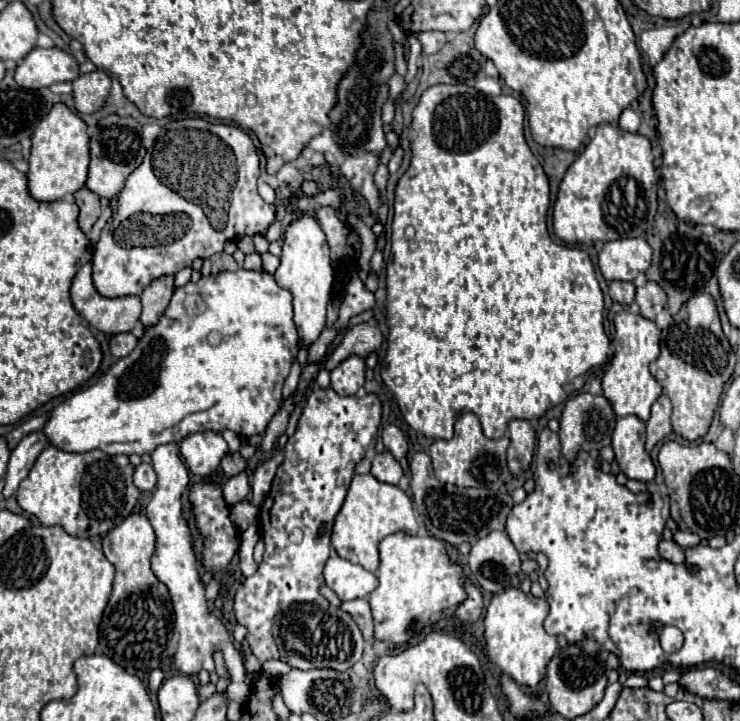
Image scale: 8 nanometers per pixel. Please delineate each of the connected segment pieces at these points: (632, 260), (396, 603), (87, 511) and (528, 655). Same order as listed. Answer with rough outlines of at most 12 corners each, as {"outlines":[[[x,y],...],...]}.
{"outlines":[[[645,239],[607,241],[607,281],[635,281],[651,265]],[[443,541],[379,543],[375,637],[401,647],[467,599]],[[49,445],[17,501],[43,525],[103,537],[141,491],[127,455]],[[509,587],[485,613],[487,655],[537,687],[557,637],[545,599]]]}

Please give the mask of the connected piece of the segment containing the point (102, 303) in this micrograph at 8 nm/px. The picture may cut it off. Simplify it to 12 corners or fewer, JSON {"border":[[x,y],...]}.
{"border":[[85,263],[71,301],[87,323],[107,335],[131,331],[139,297],[101,297]]}

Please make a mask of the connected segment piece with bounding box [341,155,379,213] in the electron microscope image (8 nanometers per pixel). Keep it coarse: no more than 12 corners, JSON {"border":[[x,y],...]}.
{"border":[[377,155],[347,157],[341,173],[351,189],[379,207],[373,183]]}

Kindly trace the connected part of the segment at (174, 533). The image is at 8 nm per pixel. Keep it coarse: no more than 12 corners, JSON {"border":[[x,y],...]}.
{"border":[[175,443],[151,453],[153,573],[167,585],[185,675],[221,649],[235,703],[249,695],[223,621],[207,609],[181,513],[189,471]]}

